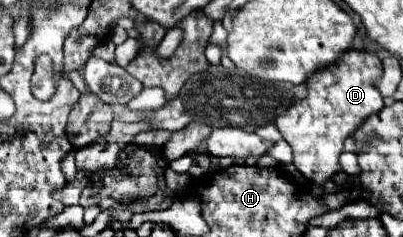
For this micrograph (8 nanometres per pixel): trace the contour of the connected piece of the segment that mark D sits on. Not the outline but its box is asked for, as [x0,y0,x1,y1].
[275,50,383,186]

